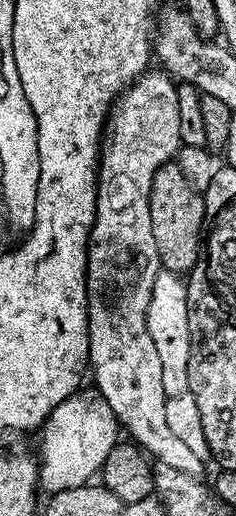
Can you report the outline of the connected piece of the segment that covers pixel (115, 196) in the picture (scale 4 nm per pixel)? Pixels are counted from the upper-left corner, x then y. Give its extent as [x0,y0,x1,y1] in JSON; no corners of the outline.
[86,68,204,475]

